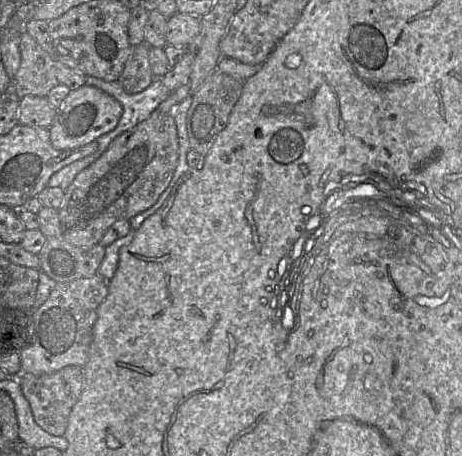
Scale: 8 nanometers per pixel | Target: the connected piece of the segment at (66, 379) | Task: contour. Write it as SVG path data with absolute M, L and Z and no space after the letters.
M71 365L51 374L21 373L17 378L36 423L53 436L64 436L70 412L83 390L83 368Z

